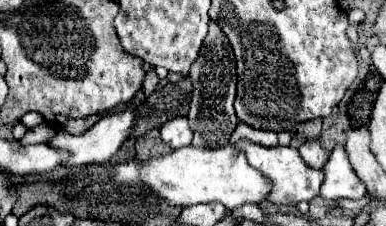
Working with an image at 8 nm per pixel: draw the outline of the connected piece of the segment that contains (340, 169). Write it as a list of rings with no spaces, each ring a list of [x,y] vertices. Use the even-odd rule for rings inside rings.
[[[336,146],[330,154],[330,162],[324,166],[324,182],[320,188],[320,196],[328,200],[336,200],[336,198],[358,200],[364,194],[366,194],[366,186],[352,170],[344,146]]]

